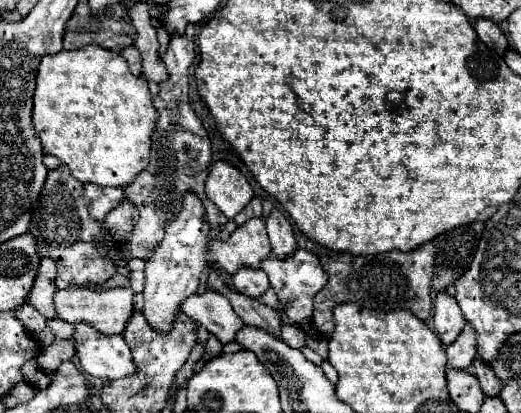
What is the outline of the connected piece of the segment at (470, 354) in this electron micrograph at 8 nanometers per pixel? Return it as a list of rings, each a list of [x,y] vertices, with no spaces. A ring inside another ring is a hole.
[[[465,325],[465,329],[461,331],[461,335],[457,337],[457,341],[453,345],[449,345],[447,351],[447,367],[451,369],[465,369],[471,365],[475,353],[477,353],[477,333],[473,329],[473,325]]]

